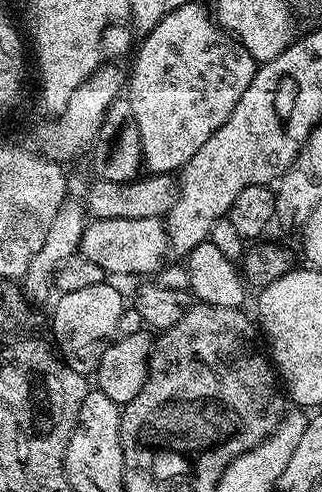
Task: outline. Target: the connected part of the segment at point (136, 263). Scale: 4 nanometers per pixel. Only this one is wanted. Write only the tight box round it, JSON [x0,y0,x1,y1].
[81,219,170,275]

